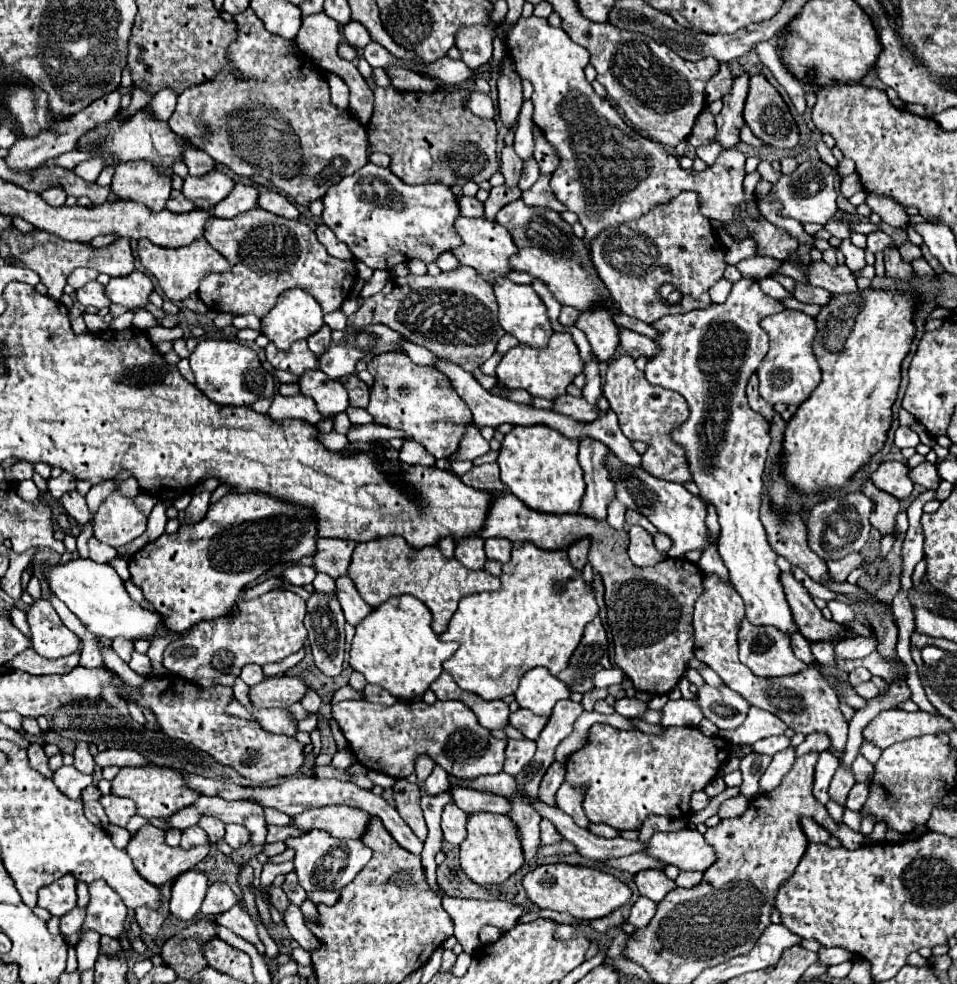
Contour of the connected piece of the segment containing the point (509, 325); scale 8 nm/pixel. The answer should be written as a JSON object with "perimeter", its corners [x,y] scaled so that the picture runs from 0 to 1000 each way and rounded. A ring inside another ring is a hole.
{"perimeter":[[[525,282],[525,284],[520,284],[516,288],[516,300],[518,300],[520,312],[522,312],[520,326],[522,326],[525,334],[529,338],[533,338],[535,342],[539,342],[548,351],[554,351],[554,353],[560,353],[560,355],[568,355],[579,336],[575,332],[571,312],[564,306],[564,302],[558,298],[558,294],[554,290],[539,290],[539,288],[535,288],[535,286]]]}

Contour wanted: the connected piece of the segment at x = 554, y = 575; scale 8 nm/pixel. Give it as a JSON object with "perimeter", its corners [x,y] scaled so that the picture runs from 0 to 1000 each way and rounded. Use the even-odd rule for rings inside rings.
{"perimeter":[[[548,552],[535,560],[535,570],[525,574],[522,590],[525,597],[520,601],[485,607],[466,643],[460,645],[462,651],[479,651],[481,655],[479,662],[464,672],[464,680],[474,688],[481,700],[499,704],[506,710],[525,710],[535,706],[552,680],[566,676],[579,686],[591,680],[600,660],[604,658],[604,651],[608,649],[610,637],[627,621],[623,613],[623,601],[610,590],[608,580],[596,574],[591,558],[571,560],[562,558],[558,552]]]}

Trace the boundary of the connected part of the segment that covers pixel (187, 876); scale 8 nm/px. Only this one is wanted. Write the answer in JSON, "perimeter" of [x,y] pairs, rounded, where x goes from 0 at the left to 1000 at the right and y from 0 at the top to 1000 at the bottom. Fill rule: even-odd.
{"perimeter":[[[194,885],[180,897],[178,928],[186,936],[201,936],[209,928],[209,920],[215,912],[217,893],[209,885]]]}

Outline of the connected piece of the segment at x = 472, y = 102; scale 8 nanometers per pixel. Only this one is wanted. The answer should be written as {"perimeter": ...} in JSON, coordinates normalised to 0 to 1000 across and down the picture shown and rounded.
{"perimeter":[[[491,92],[491,97],[487,99],[485,105],[495,117],[499,117],[504,121],[516,121],[516,105],[508,95]]]}

